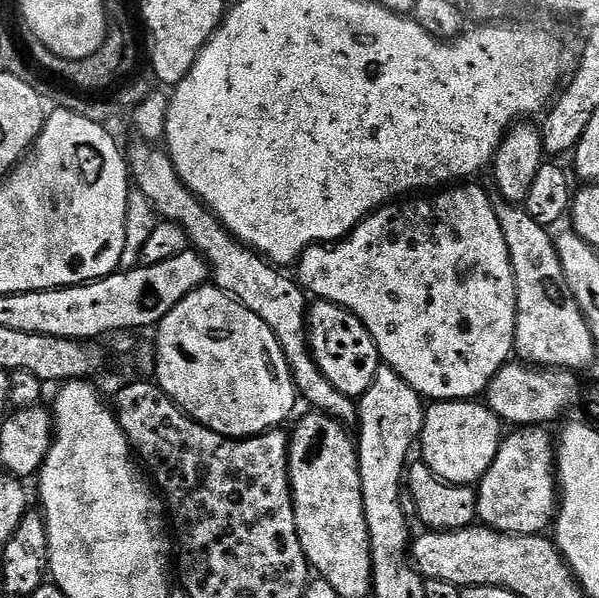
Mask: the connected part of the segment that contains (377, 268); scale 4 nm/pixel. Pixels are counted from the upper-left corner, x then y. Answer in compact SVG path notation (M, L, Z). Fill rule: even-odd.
M455 185L430 197L411 197L406 201L392 202L368 215L347 238L330 245L310 247L297 264L299 270L297 279L304 292L312 296L315 294L316 300L335 303L347 311L352 311L363 322L365 329L369 329L379 350L380 360L394 369L420 397L427 401L471 401L482 396L487 386L491 384L491 378L505 366L515 351L515 274L511 268L511 254L505 245L503 230L495 212L496 204L491 203L490 197L481 188L471 186L475 185Z

